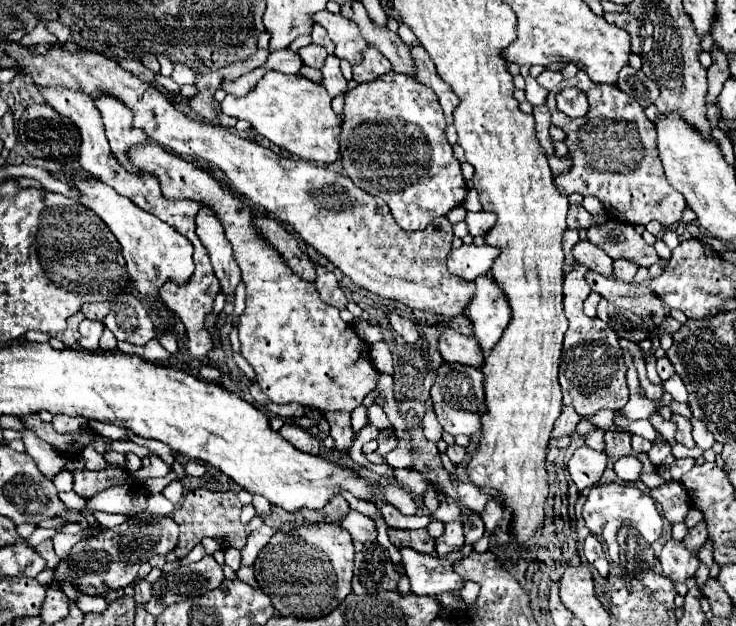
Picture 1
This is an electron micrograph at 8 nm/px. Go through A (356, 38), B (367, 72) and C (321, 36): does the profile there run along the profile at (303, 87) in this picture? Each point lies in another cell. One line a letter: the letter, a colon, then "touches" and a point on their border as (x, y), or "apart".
A: apart
B: apart
C: apart

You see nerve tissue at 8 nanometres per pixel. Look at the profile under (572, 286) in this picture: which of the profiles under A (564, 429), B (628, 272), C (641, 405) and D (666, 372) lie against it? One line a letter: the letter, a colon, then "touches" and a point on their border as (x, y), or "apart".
A: touches (573, 409)
B: apart
C: touches (626, 381)
D: apart

